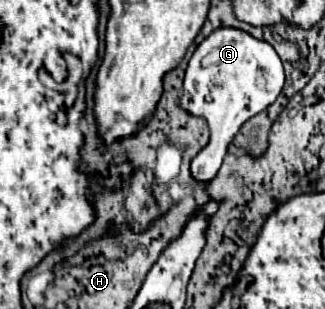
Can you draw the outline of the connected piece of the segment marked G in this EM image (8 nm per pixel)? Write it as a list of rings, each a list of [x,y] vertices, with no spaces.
[[[218,28],[196,48],[186,68],[180,98],[180,104],[186,112],[204,118],[210,126],[210,142],[194,156],[190,166],[196,182],[208,186],[216,178],[216,172],[226,156],[226,148],[236,132],[246,120],[266,110],[278,98],[282,86],[284,68],[276,50],[268,42],[260,42],[242,30]]]

